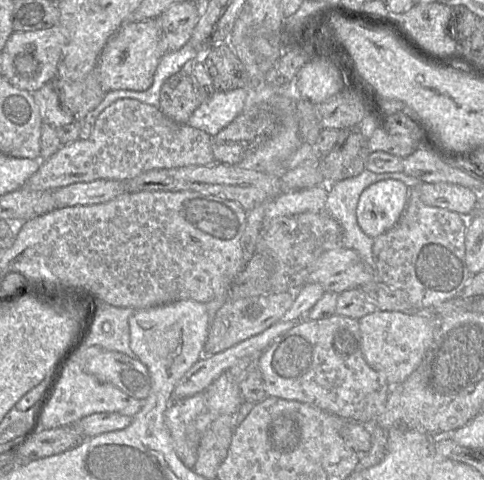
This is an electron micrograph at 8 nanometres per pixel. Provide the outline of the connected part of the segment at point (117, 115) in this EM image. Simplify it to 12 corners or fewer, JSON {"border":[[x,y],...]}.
{"border":[[119,99],[20,189],[215,163],[212,137]]}

